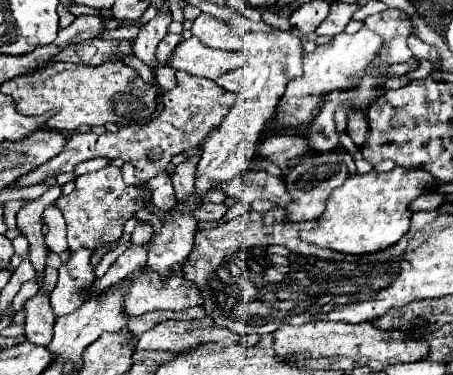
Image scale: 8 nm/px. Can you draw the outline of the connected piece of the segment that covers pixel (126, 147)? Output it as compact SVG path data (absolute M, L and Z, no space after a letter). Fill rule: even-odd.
M178 71L176 79L178 79L176 87L162 95L164 109L158 113L156 119L148 121L146 125L120 127L116 133L102 133L102 135L70 133L70 137L66 139L66 147L62 149L62 153L58 153L58 157L52 157L50 161L46 161L38 169L26 173L24 177L20 177L20 181L16 185L18 187L36 185L48 177L56 177L58 173L74 171L74 167L78 163L94 159L94 157L122 159L126 163L132 163L138 169L136 177L142 183L146 183L154 175L162 173L174 155L188 151L192 147L198 147L208 137L208 133L214 131L222 123L222 119L234 107L234 101L236 101L234 93L224 91L212 79L192 77L184 71Z

